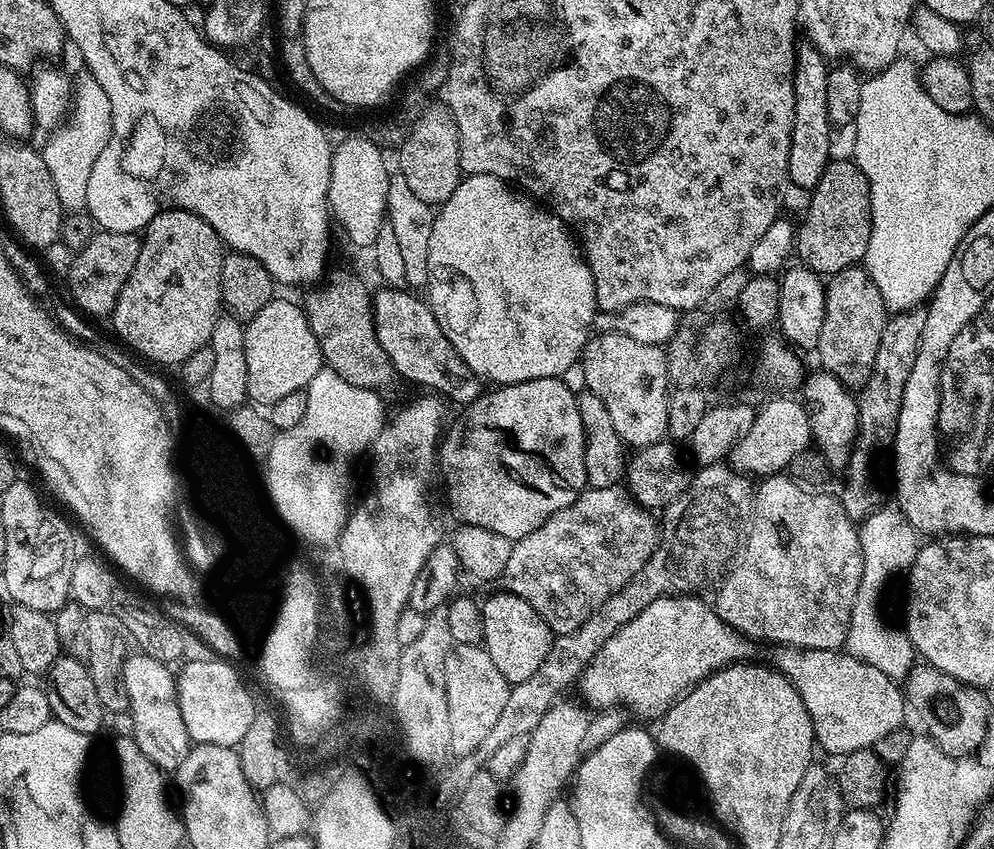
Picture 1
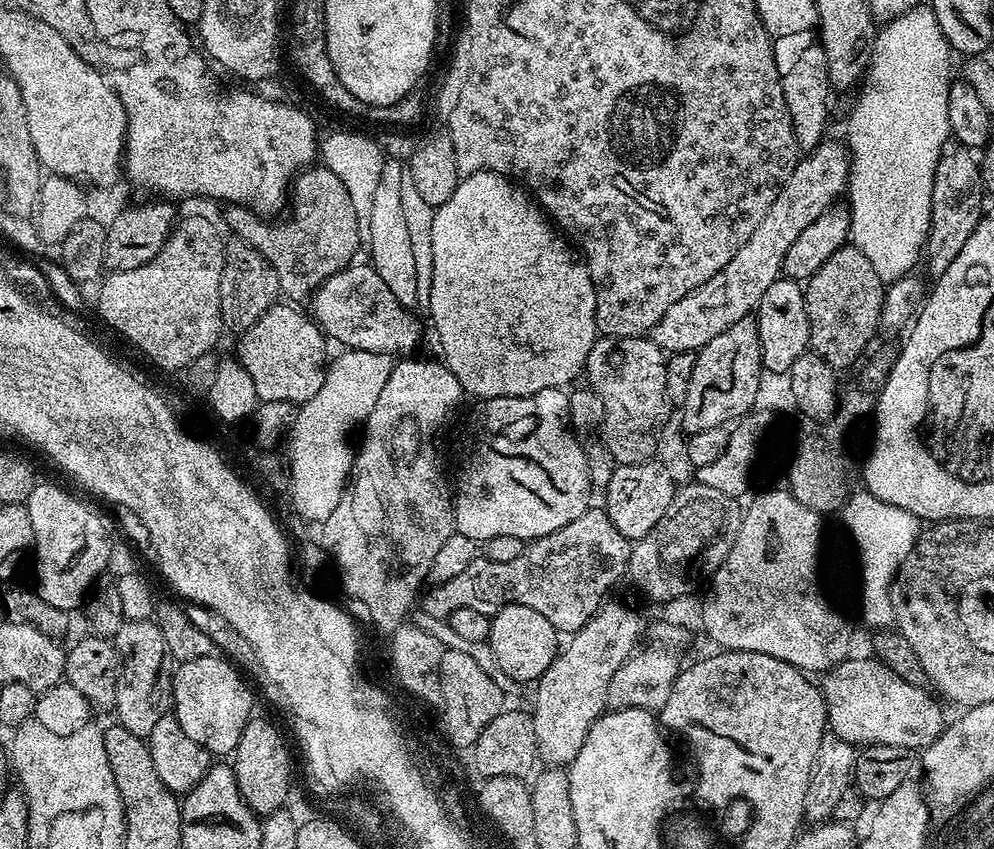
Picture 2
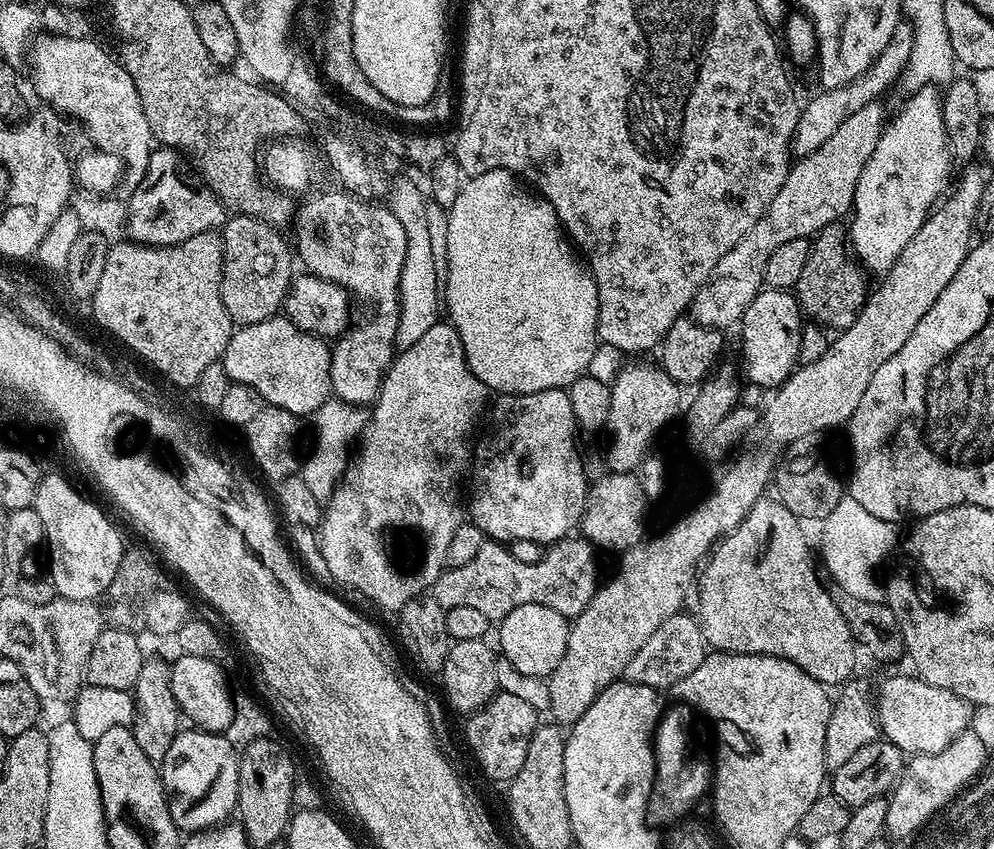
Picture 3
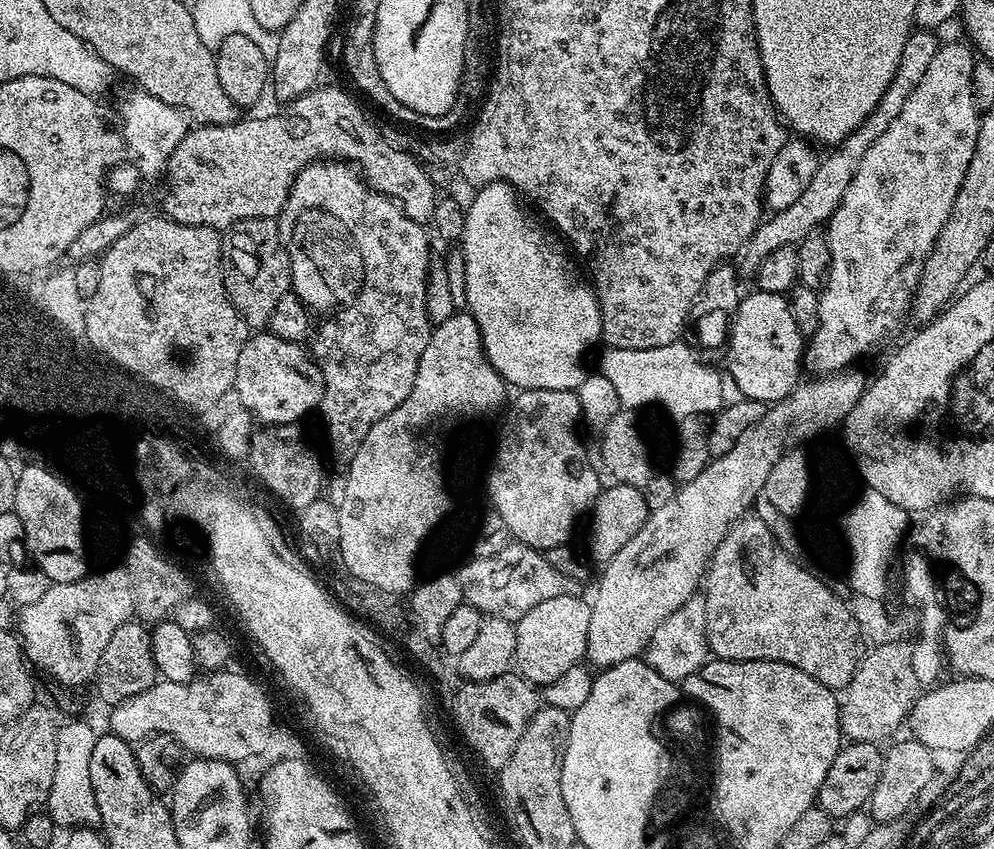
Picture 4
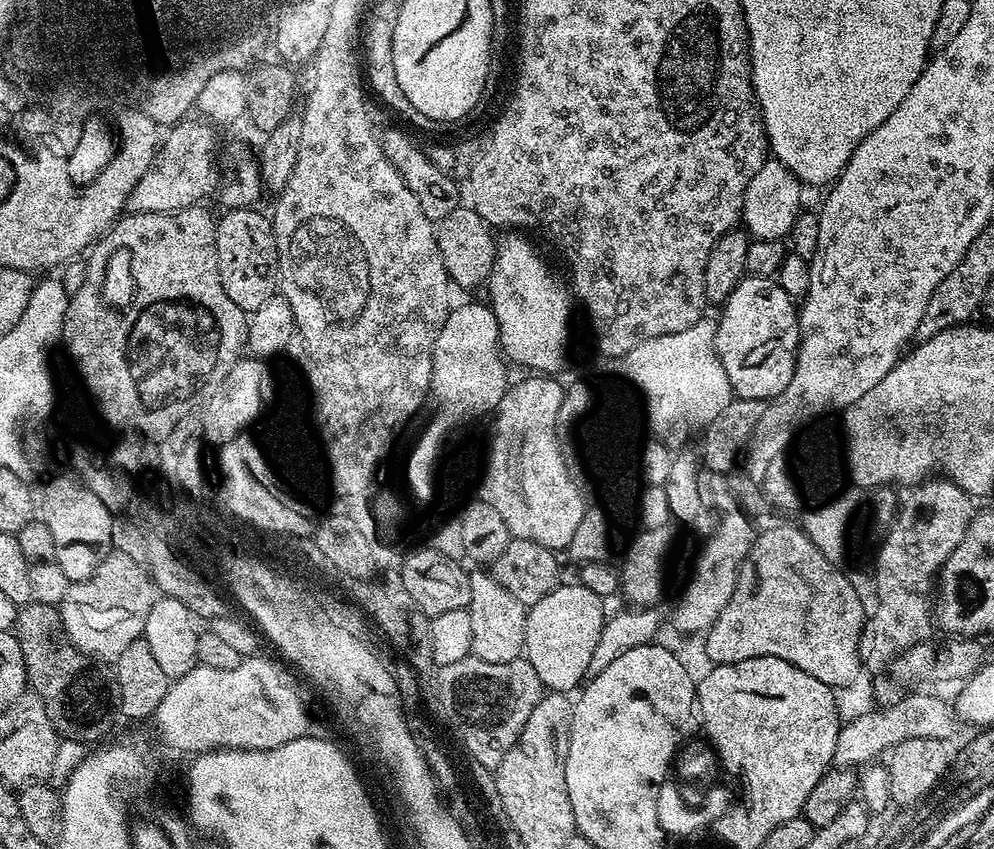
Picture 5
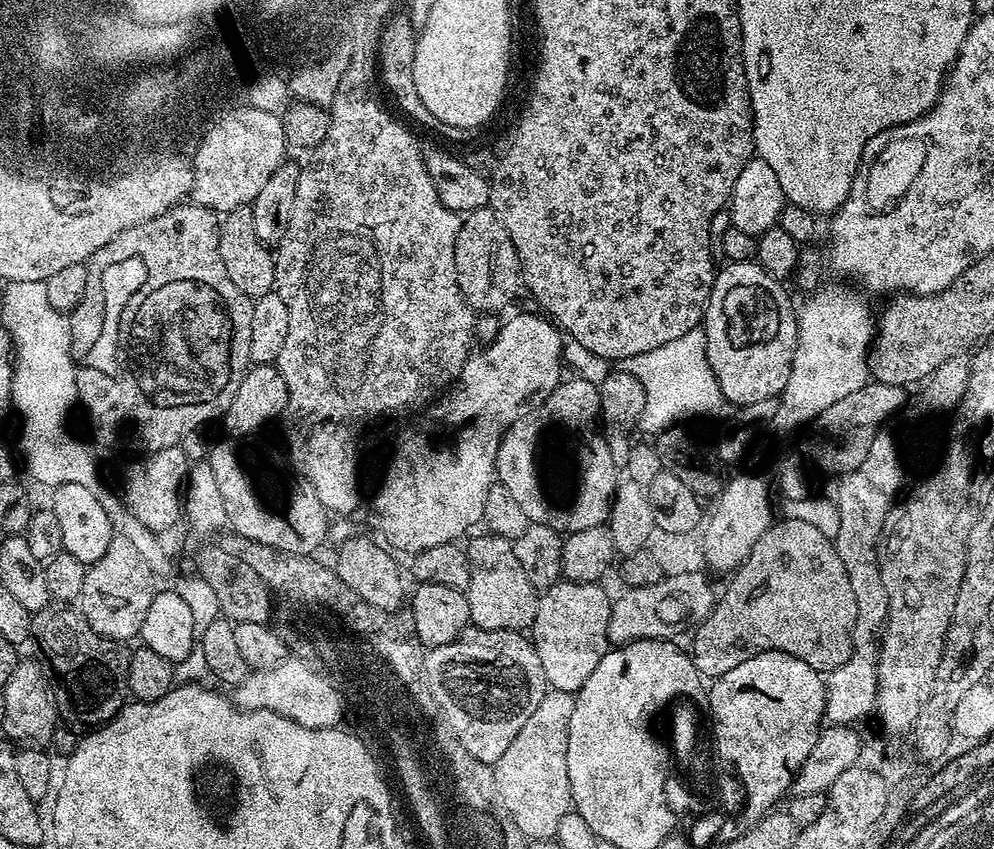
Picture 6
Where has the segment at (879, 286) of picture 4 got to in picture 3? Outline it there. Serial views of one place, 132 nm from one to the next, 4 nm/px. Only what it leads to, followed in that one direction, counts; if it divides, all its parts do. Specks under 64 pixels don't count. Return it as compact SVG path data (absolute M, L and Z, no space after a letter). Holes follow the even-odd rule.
M925 86L911 94L913 96L897 110L896 117L885 123L878 146L874 146L874 154L870 154L862 174L858 174L858 186L846 224L851 251L872 274L891 270L898 254L906 250L906 242L918 234L945 195L949 187L948 175L954 167L946 126L943 125L941 93L935 87Z

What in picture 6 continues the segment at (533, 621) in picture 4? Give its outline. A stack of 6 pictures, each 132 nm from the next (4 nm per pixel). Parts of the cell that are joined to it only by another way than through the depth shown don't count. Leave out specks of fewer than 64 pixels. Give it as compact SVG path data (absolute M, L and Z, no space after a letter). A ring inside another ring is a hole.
M561 579L552 587L543 589L536 602L536 617L530 626L530 639L538 650L538 659L542 662L542 670L548 679L549 689L557 688L575 694L586 682L586 678L594 674L594 666L598 666L598 662L610 650L607 622L610 621L612 603L599 583L579 584L573 580Z

